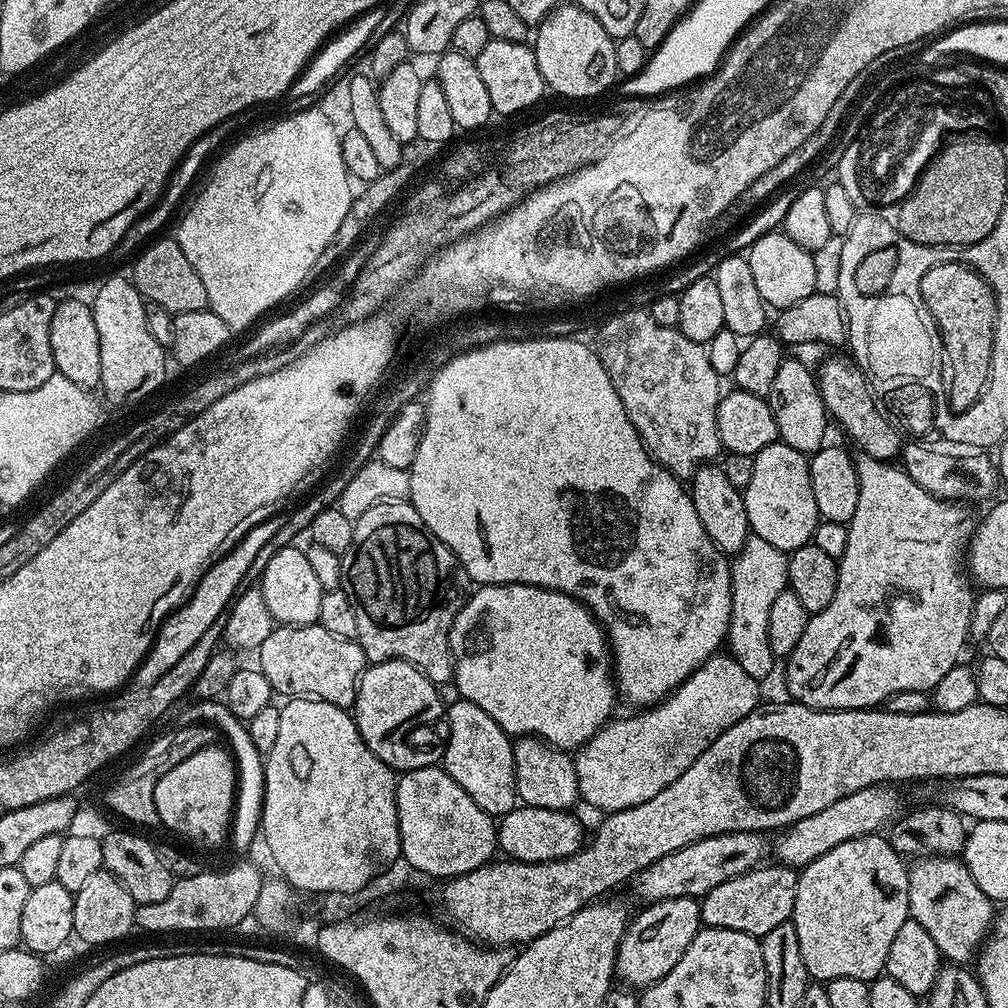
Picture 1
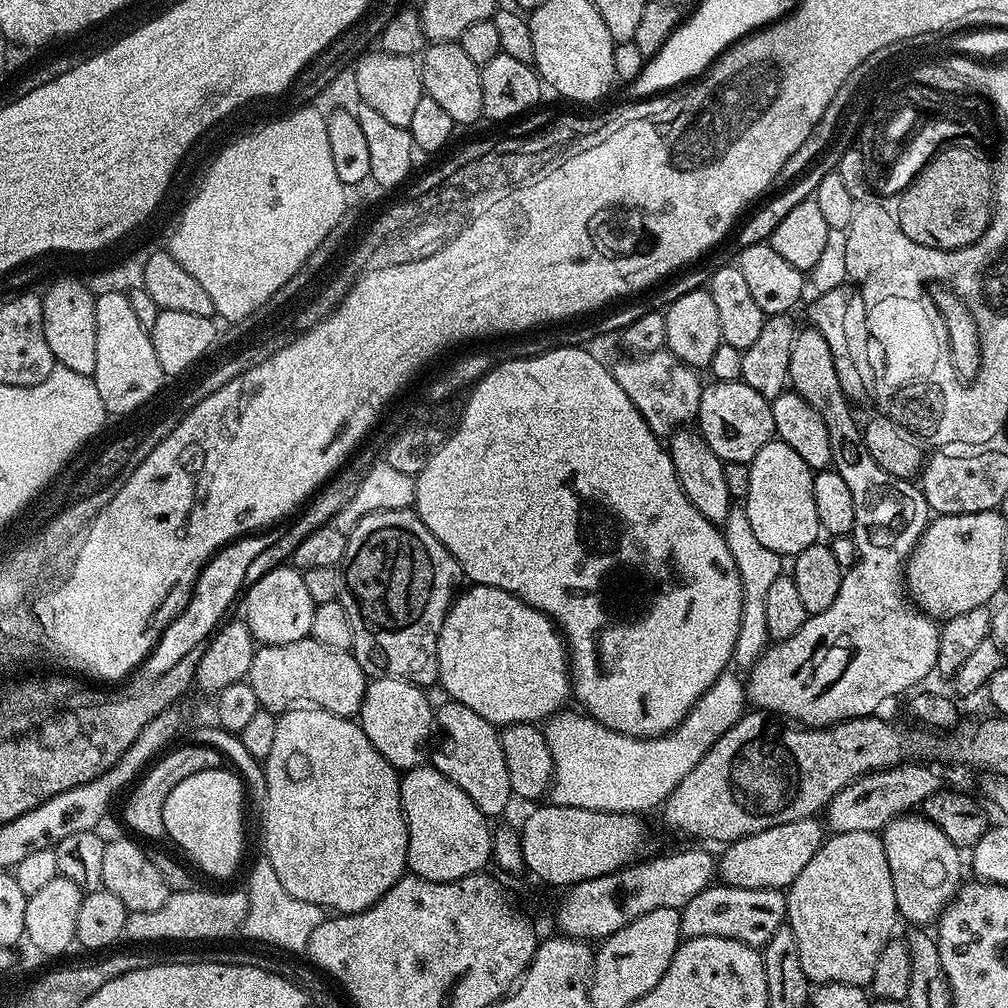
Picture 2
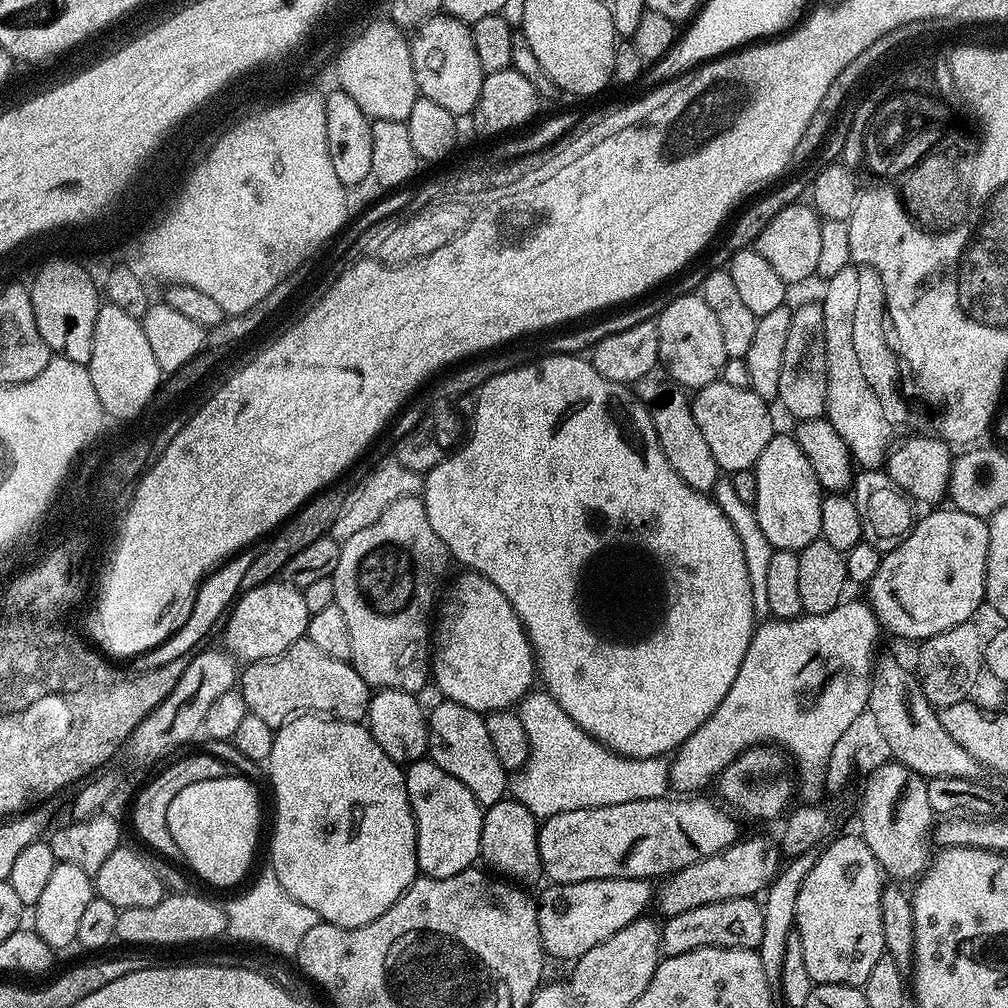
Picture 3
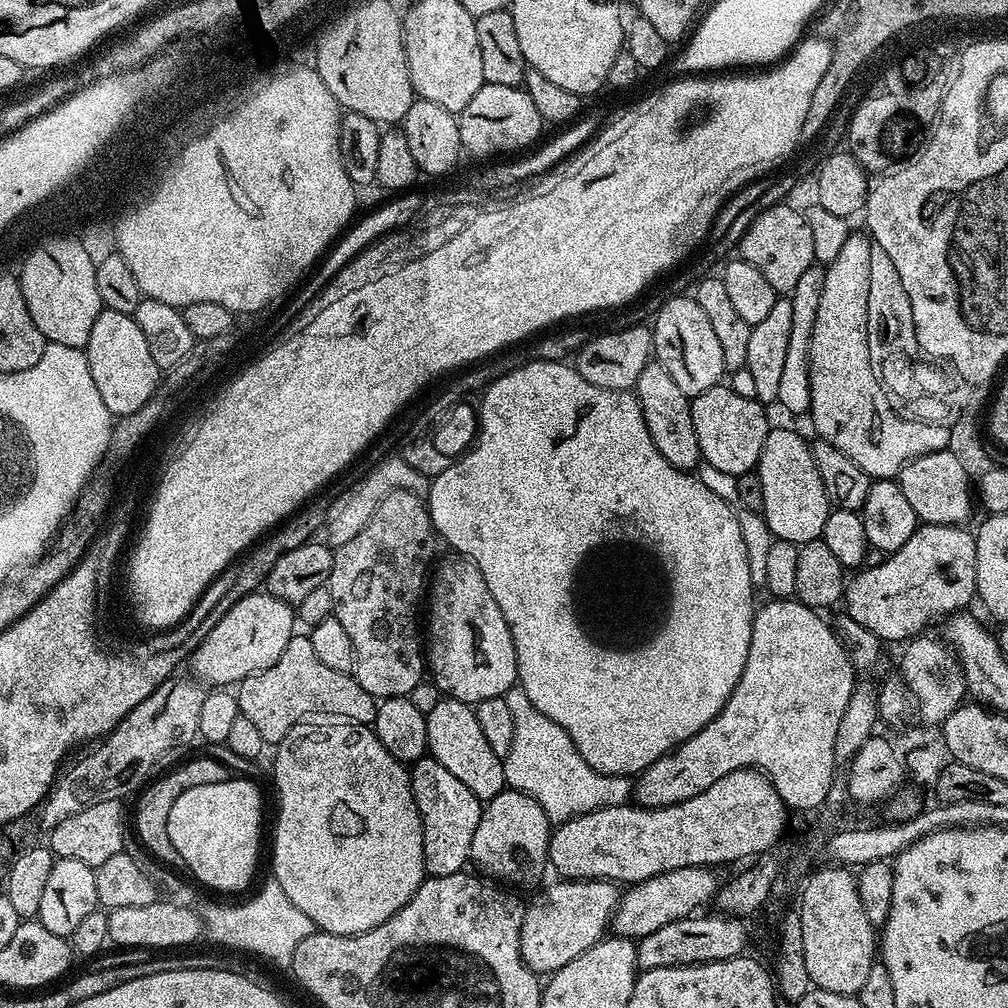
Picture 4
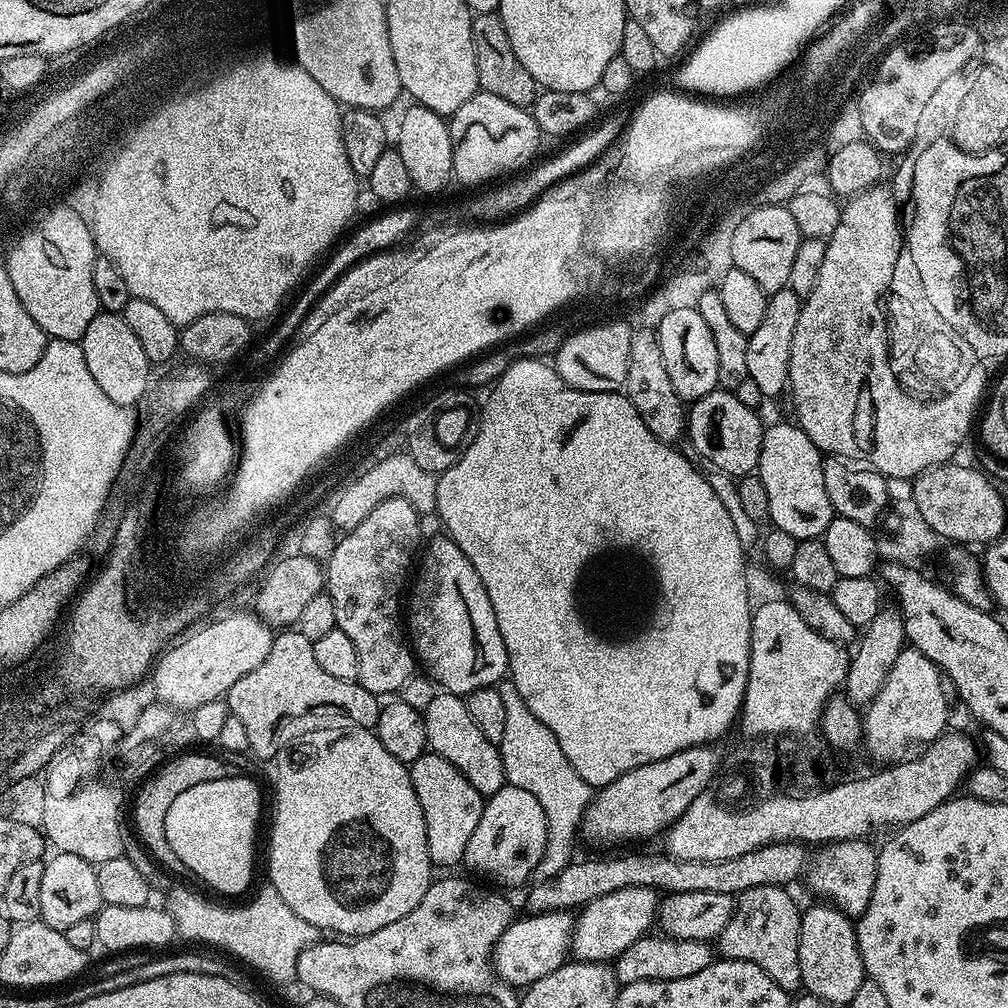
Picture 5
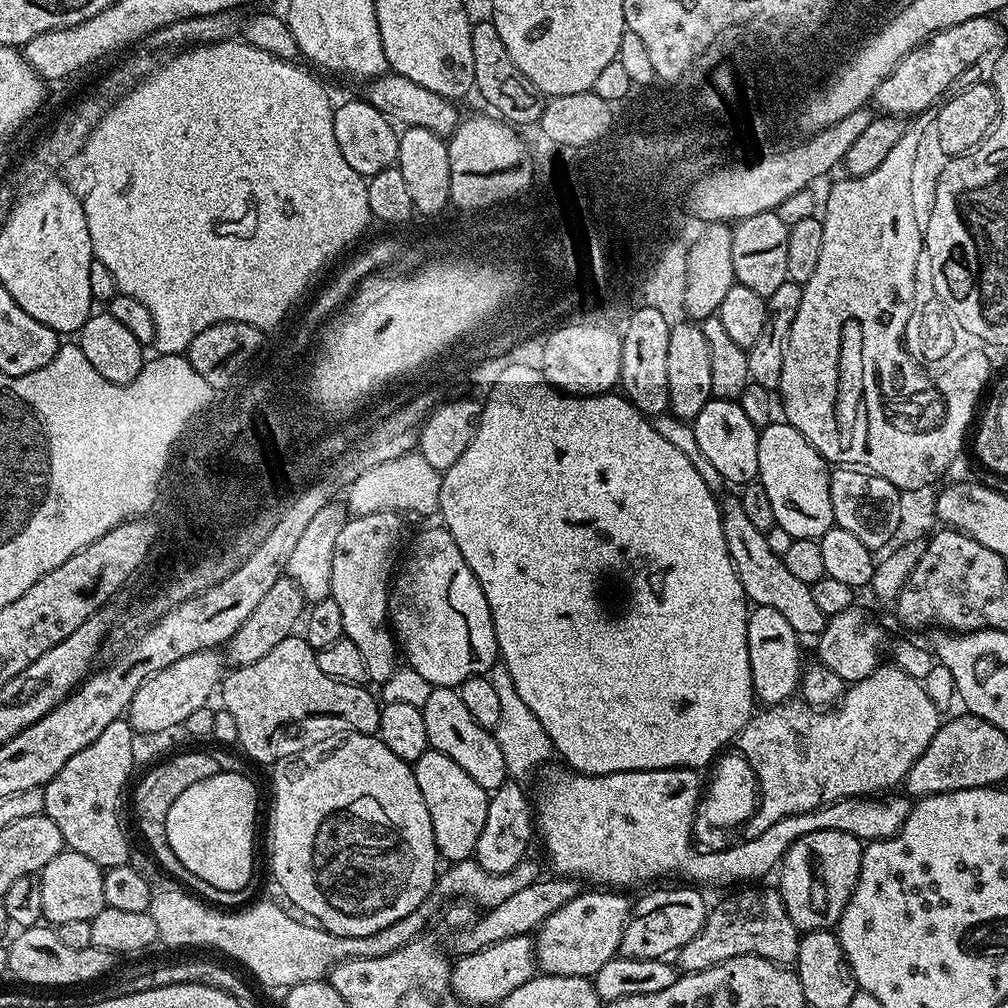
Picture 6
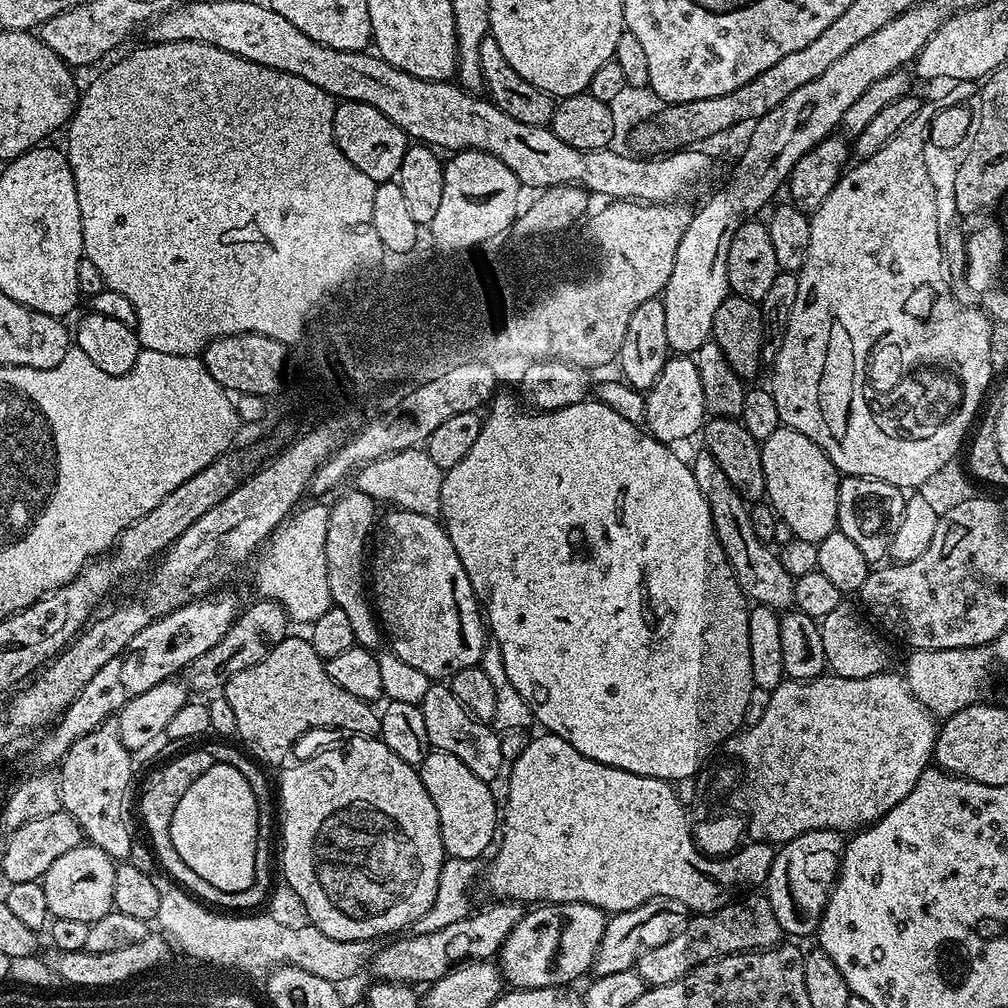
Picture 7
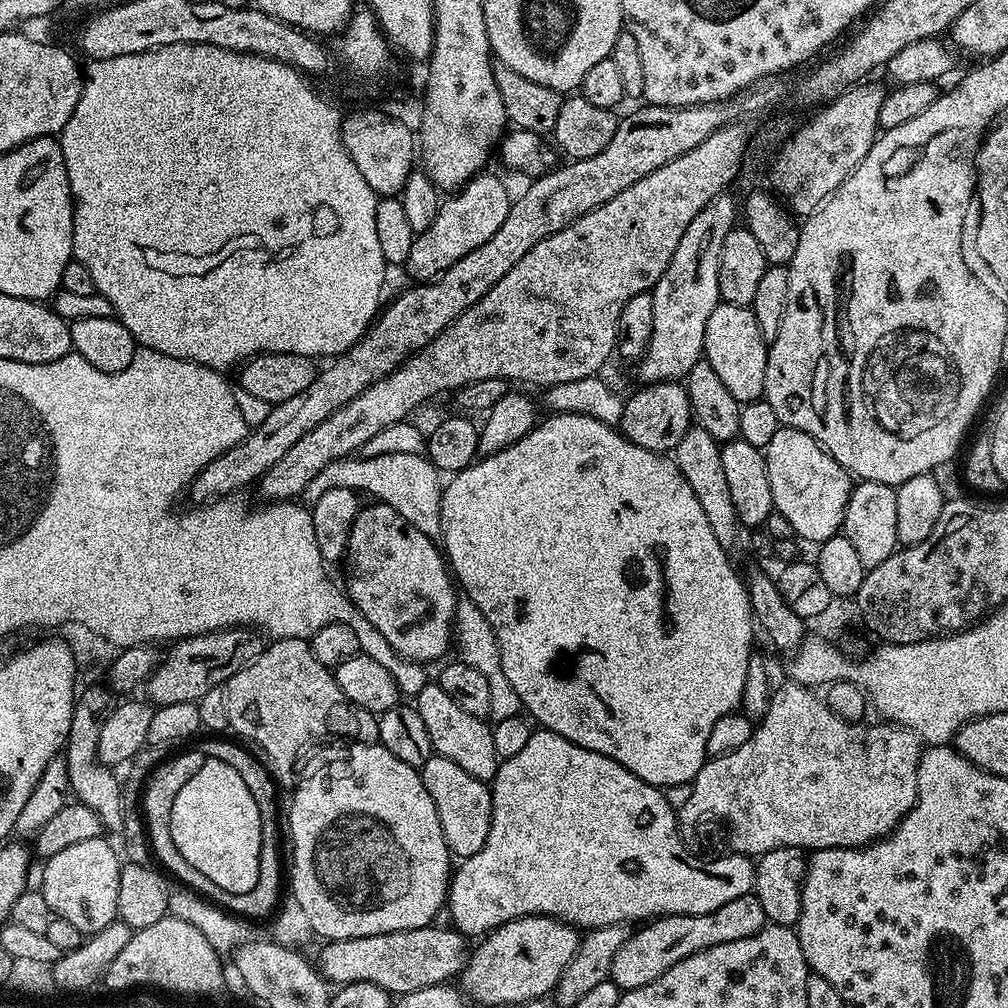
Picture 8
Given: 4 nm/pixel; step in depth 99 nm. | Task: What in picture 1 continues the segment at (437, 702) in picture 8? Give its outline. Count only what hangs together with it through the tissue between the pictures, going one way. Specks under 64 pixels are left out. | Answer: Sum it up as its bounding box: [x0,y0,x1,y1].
[442,698,517,818]

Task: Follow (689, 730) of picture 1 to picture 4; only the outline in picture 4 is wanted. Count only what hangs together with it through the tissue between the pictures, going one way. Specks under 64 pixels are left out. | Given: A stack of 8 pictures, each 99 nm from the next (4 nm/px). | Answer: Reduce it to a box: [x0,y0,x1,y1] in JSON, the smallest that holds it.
[502,686,634,822]

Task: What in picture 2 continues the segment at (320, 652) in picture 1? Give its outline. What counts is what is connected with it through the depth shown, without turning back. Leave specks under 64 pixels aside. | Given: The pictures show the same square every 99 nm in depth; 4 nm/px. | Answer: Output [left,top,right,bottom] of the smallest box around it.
[247,639,369,717]

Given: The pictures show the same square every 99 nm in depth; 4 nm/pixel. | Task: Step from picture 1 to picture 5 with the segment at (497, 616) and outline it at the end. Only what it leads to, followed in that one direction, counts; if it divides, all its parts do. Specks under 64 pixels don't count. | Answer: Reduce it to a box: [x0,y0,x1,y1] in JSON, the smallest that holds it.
[406,534,508,697]

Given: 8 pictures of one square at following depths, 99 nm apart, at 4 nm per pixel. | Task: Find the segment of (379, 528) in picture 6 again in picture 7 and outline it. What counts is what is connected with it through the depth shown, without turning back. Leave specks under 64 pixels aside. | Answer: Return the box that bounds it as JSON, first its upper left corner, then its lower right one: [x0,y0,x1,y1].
[326,490,382,649]

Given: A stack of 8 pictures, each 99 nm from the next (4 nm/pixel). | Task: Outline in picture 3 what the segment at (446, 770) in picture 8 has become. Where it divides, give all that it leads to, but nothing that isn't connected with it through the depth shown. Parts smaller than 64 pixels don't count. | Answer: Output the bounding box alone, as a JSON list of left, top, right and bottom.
[406,758,485,878]

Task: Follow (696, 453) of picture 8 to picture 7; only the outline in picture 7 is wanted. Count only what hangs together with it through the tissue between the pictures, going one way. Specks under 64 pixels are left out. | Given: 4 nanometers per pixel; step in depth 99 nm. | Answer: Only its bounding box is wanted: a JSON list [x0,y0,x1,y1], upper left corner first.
[691,450,794,610]

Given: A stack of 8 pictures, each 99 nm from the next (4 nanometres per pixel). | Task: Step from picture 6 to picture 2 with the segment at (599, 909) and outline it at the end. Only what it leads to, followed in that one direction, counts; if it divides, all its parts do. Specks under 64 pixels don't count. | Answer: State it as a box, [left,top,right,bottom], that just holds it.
[718,818,825,890]

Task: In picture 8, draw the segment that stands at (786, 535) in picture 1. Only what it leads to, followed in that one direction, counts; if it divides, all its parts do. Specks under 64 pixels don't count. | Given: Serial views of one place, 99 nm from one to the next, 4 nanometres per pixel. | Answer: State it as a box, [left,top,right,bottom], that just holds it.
[764,426,854,542]

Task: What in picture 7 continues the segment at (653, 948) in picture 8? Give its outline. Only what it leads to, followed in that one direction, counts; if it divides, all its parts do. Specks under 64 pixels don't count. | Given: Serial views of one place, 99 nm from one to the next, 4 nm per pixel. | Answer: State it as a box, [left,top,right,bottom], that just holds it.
[635,894,782,988]

